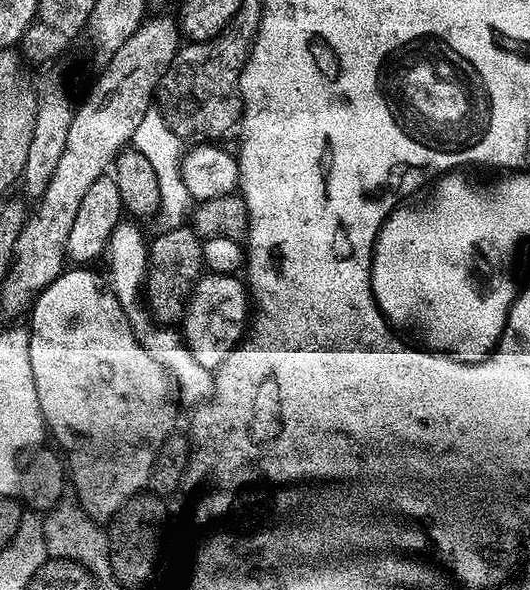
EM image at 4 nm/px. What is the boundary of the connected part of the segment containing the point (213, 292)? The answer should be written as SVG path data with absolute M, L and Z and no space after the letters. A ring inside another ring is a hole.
M205 273L192 284L188 293L183 314L183 322L185 321L183 342L195 357L195 361L199 361L199 365L215 369L226 353L242 340L241 333L244 329L246 332L251 299L247 294L246 284L237 278L236 274ZM245 314L247 314L246 319Z

